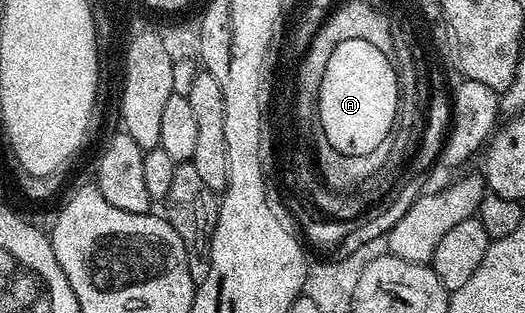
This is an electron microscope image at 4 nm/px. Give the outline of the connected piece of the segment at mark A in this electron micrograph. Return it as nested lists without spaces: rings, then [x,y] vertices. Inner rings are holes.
[[[364,40],[343,41],[334,49],[322,76],[321,93],[318,97],[317,116],[319,130],[324,131],[326,140],[340,154],[367,155],[378,145],[389,141],[398,123],[401,105],[400,80],[397,68],[389,56]]]

